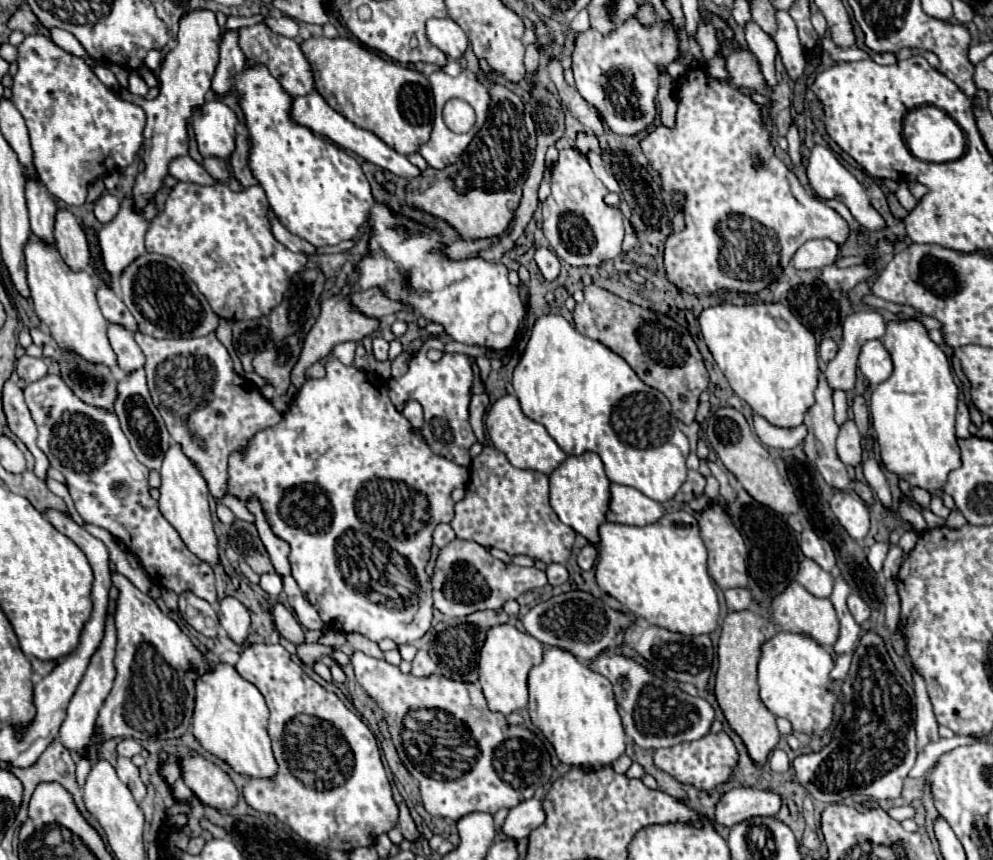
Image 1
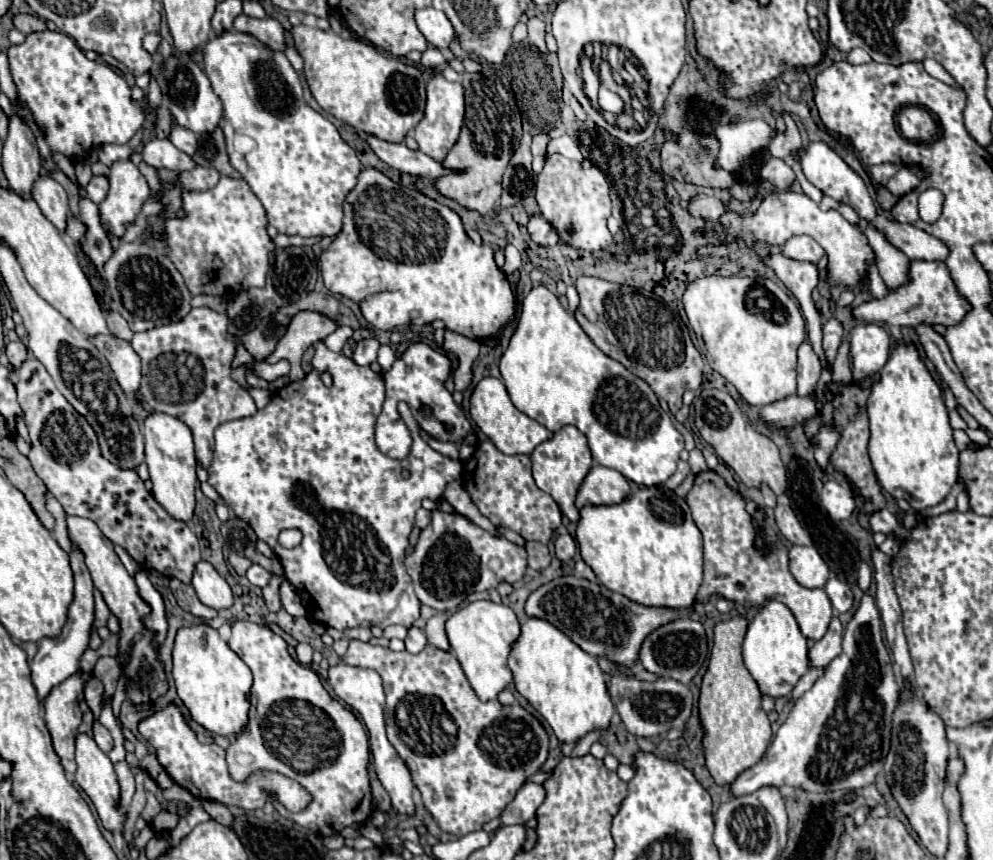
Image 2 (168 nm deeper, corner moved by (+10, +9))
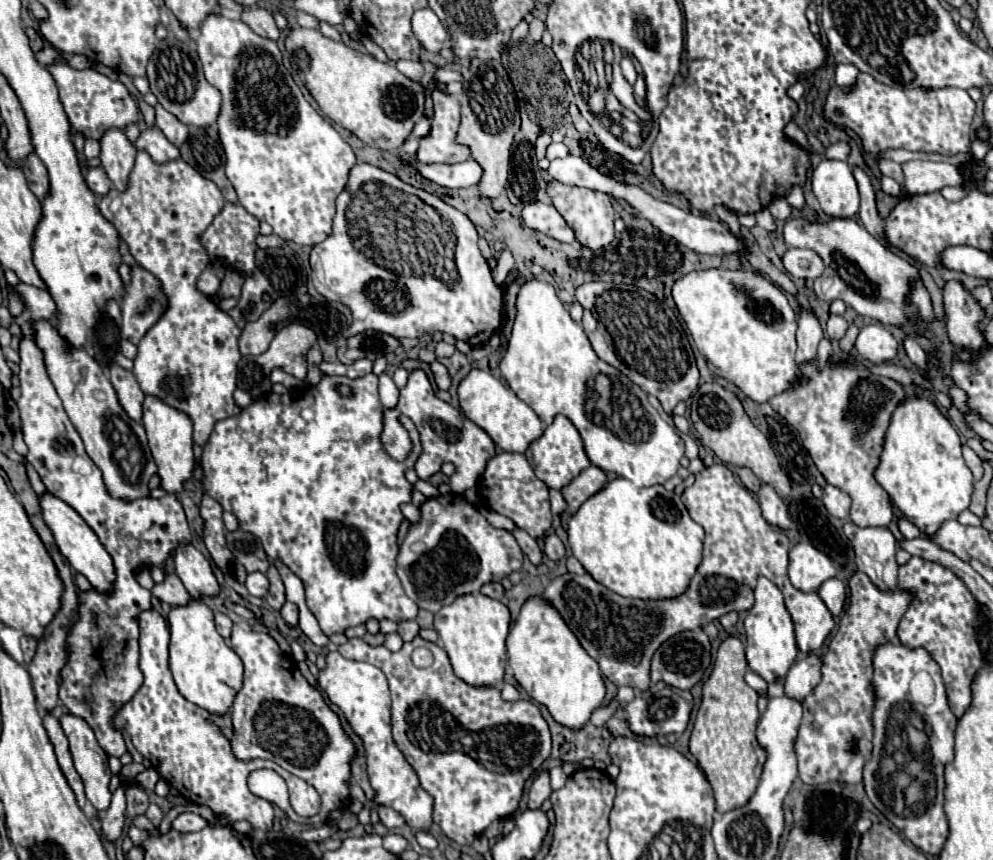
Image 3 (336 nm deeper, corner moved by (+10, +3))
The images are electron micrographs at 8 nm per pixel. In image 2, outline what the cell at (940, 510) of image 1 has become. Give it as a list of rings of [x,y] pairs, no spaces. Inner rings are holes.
[[[896,343],[896,347],[890,351],[890,357],[880,371],[880,379],[872,383],[866,411],[870,419],[870,459],[882,489],[896,499],[906,499],[916,511],[938,505],[956,485],[958,449],[952,439],[952,427],[948,423],[942,389],[934,381],[932,373],[926,369],[914,343]]]

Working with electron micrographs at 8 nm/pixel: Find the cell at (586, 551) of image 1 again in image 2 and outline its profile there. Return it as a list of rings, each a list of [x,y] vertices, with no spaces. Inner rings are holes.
[[[562,533],[556,537],[556,557],[560,561],[570,561],[576,555],[576,541],[568,535]]]

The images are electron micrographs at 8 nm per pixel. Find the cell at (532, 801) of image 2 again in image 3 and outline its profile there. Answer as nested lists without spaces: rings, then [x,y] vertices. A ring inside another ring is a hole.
[[[542,771],[534,779],[534,783],[532,783],[530,791],[528,791],[528,807],[530,809],[538,809],[550,797],[550,793],[552,793],[552,789],[550,789],[550,775],[548,775],[548,771]]]

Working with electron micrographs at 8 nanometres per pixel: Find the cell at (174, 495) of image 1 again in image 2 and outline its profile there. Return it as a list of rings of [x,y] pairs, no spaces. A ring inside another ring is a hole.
[[[154,413],[144,421],[142,427],[144,443],[146,443],[146,463],[150,467],[150,479],[154,483],[152,495],[166,509],[168,515],[182,523],[190,523],[194,517],[194,489],[196,489],[196,459],[194,459],[194,443],[190,429],[176,417],[166,413]]]

